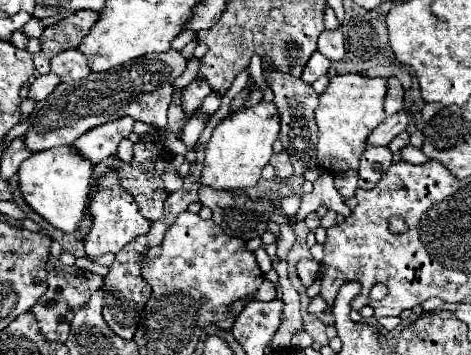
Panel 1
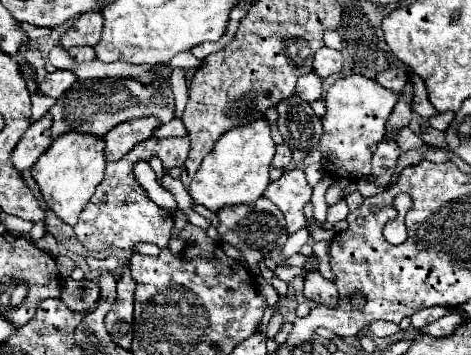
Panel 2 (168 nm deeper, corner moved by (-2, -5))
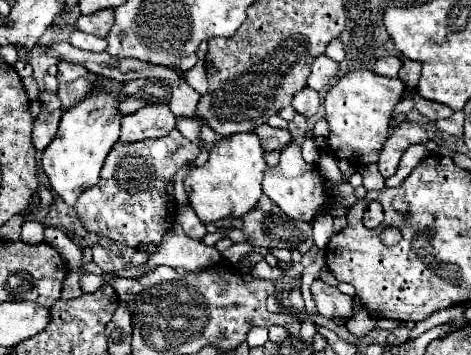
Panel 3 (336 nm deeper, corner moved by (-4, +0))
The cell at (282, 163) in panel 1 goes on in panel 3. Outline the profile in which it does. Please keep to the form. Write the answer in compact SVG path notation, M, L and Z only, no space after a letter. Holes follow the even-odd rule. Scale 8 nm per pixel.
M260 125L260 127L254 129L254 133L260 137L260 145L264 145L266 151L284 149L286 145L292 143L288 129L274 129L270 125Z

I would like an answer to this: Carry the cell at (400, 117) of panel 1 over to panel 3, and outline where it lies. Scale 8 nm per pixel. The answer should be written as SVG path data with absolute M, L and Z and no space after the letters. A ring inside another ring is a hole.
M400 55L400 59L402 59L402 63L404 63L404 65L402 65L400 73L398 73L398 79L402 79L402 81L406 83L406 91L410 93L410 91L414 91L414 89L416 89L416 85L418 85L422 65L420 65L418 61L410 61L410 59L406 59L404 55Z

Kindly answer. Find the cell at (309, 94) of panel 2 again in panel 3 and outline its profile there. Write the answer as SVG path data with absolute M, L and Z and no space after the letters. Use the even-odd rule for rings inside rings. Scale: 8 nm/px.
M304 87L300 93L296 93L296 97L292 101L292 107L294 107L294 111L298 115L310 119L310 117L314 117L320 111L320 97L318 97L316 91Z

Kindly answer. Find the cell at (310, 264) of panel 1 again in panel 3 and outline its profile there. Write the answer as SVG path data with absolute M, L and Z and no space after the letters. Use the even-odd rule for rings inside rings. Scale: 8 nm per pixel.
M316 279L312 283L312 297L316 301L318 313L326 319L344 319L344 321L348 321L354 315L352 297L340 293L336 287L330 287L320 279Z

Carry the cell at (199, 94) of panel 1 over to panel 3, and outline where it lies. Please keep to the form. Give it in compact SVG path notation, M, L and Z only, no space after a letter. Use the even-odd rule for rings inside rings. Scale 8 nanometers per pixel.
M172 129L166 137L122 143L110 149L100 181L84 189L74 209L80 215L82 225L90 233L104 235L124 247L138 247L154 243L158 245L166 231L172 229L176 219L174 199L174 175L180 167L194 161L200 155L198 145L188 141L178 129Z

